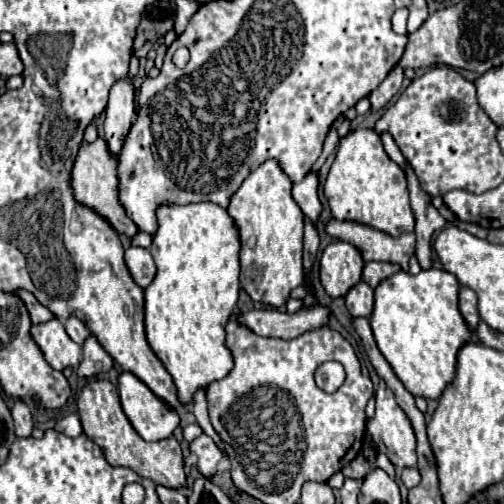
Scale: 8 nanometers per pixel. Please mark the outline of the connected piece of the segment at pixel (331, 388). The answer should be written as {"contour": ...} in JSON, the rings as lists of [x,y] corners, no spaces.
{"contour":[[[330,360],[330,362],[324,362],[324,364],[320,364],[316,368],[316,376],[314,378],[316,378],[318,388],[322,388],[324,392],[336,392],[346,380],[346,372],[340,366],[340,362]]]}

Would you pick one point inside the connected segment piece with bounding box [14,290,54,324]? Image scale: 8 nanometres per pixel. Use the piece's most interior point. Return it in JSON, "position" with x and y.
{"position":[38,313]}

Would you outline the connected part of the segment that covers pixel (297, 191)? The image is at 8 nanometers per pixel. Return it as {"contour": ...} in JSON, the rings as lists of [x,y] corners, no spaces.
{"contour":[[[310,172],[302,182],[294,184],[292,192],[304,216],[316,226],[322,214],[322,202],[318,198],[318,172]]]}

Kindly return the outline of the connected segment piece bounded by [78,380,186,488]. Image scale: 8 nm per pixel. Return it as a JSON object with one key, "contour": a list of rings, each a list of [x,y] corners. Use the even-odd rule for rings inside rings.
{"contour":[[[92,380],[82,388],[78,396],[78,414],[84,434],[102,448],[106,460],[112,466],[126,466],[136,474],[150,478],[154,484],[162,484],[168,488],[180,488],[186,484],[186,472],[178,440],[174,436],[158,442],[146,442],[144,438],[140,438],[120,406],[116,384],[112,384],[110,380]]]}

